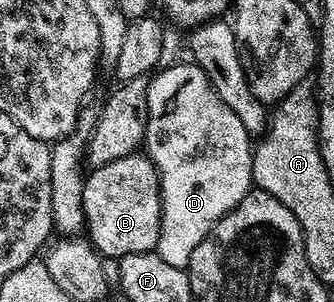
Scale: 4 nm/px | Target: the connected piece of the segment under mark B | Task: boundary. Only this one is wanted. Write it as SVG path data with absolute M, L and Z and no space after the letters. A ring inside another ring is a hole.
M146 154L117 157L109 165L94 168L83 185L86 238L100 256L120 260L129 253L155 251L159 246L163 202L159 192L159 171Z

